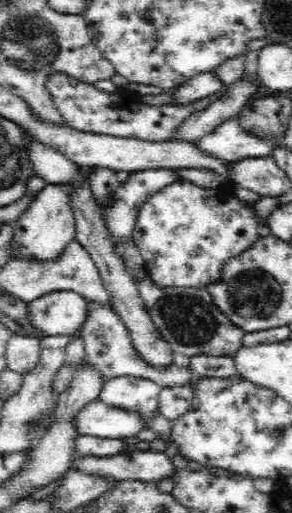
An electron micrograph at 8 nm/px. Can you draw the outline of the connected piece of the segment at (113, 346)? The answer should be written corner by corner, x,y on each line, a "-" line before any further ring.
88,301
89,303
89,317
83,325
83,329
80,331
80,337
83,340
84,351
86,353
85,359
92,365
101,380
103,380
103,386
110,379
118,378
121,376
131,376
141,379
148,379
149,381
157,383
162,388
189,385
194,386
198,381
199,377
195,375
189,367
181,368
173,364
166,366
165,368
155,368
155,366
149,366
149,363
145,362
137,350
133,348
133,342
129,337
129,330
127,326
121,322
114,311
106,309
93,301

